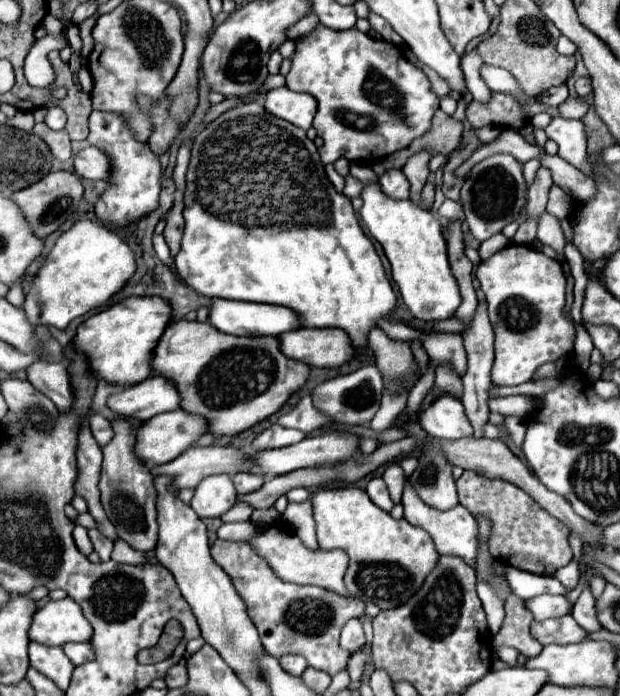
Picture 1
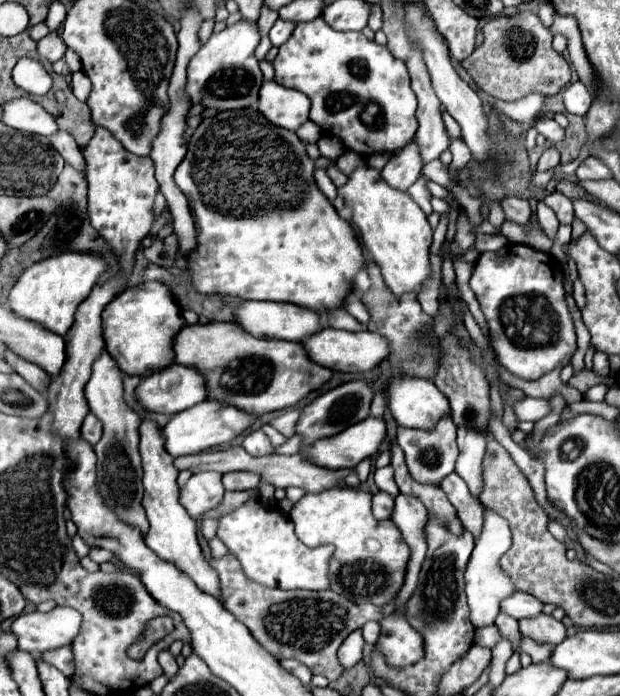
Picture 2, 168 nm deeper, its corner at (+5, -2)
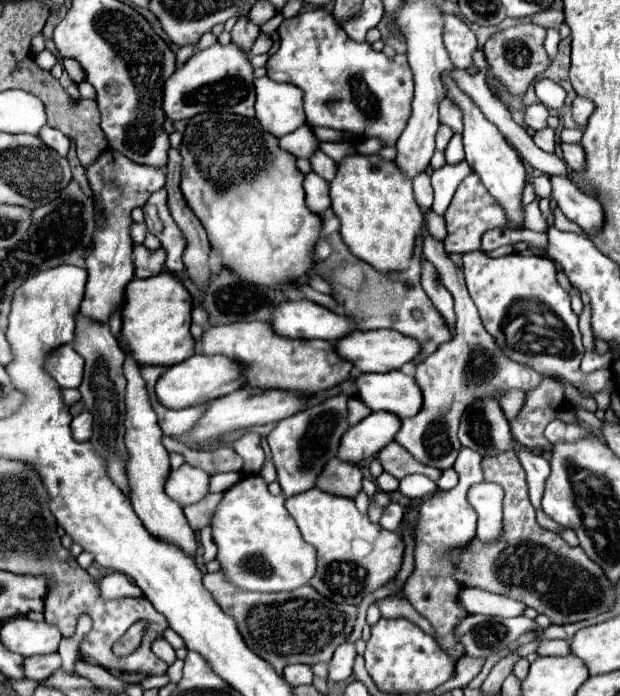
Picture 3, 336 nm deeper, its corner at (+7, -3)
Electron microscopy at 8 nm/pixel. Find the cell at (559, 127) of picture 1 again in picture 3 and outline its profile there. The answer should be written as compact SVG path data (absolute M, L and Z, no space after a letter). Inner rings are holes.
M537 103L537 105L531 105L527 111L525 111L525 123L531 127L531 129L545 129L547 127L547 117L549 117L549 111L545 105Z

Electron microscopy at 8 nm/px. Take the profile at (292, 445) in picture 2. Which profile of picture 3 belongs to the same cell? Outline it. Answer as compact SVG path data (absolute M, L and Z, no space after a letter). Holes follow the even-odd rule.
M219 473L219 475L213 475L211 477L211 483L209 483L209 489L213 491L213 493L217 493L217 491L227 491L229 487L233 487L235 483L239 483L243 479L243 473Z

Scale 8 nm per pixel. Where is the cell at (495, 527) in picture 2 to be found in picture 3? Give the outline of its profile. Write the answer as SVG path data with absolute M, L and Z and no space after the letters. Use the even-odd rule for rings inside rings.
M479 483L477 487L471 487L469 491L469 503L475 507L479 515L477 525L477 539L481 543L493 543L499 537L503 537L503 515L501 515L501 503L503 503L503 491L495 483Z

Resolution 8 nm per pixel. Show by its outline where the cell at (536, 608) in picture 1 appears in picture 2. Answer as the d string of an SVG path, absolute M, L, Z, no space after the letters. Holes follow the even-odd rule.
M527 592L511 594L511 596L503 598L503 602L501 602L501 612L511 614L515 620L531 618L531 616L539 614L541 608L543 608L543 604L535 596L527 594Z

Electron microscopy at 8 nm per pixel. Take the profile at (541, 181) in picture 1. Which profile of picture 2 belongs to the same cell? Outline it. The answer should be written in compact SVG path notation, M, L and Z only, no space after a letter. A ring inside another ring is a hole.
M549 146L543 156L539 158L539 164L537 164L537 172L545 172L545 170L551 170L559 164L559 150L555 146Z

